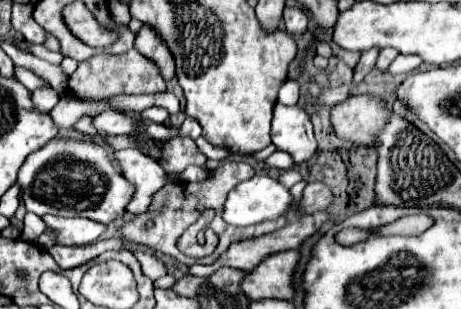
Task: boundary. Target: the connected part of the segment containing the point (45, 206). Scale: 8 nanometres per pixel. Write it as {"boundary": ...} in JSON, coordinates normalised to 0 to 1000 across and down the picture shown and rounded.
{"boundary":[[[113,447],[87,485],[61,505],[43,563],[39,602],[61,686],[82,699],[178,699],[221,725],[239,725],[269,699],[295,608],[252,544],[247,518],[226,492],[226,472],[182,447]]]}

